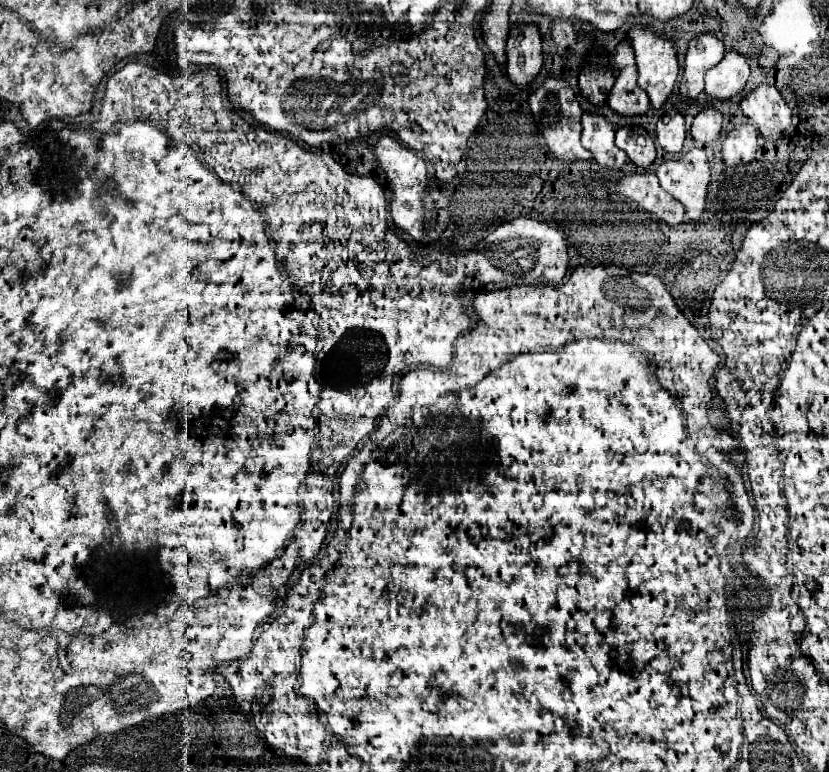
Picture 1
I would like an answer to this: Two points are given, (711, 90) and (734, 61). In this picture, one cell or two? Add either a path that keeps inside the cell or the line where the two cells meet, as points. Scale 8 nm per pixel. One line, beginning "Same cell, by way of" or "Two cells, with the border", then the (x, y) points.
Same cell, by way of (721, 78)

